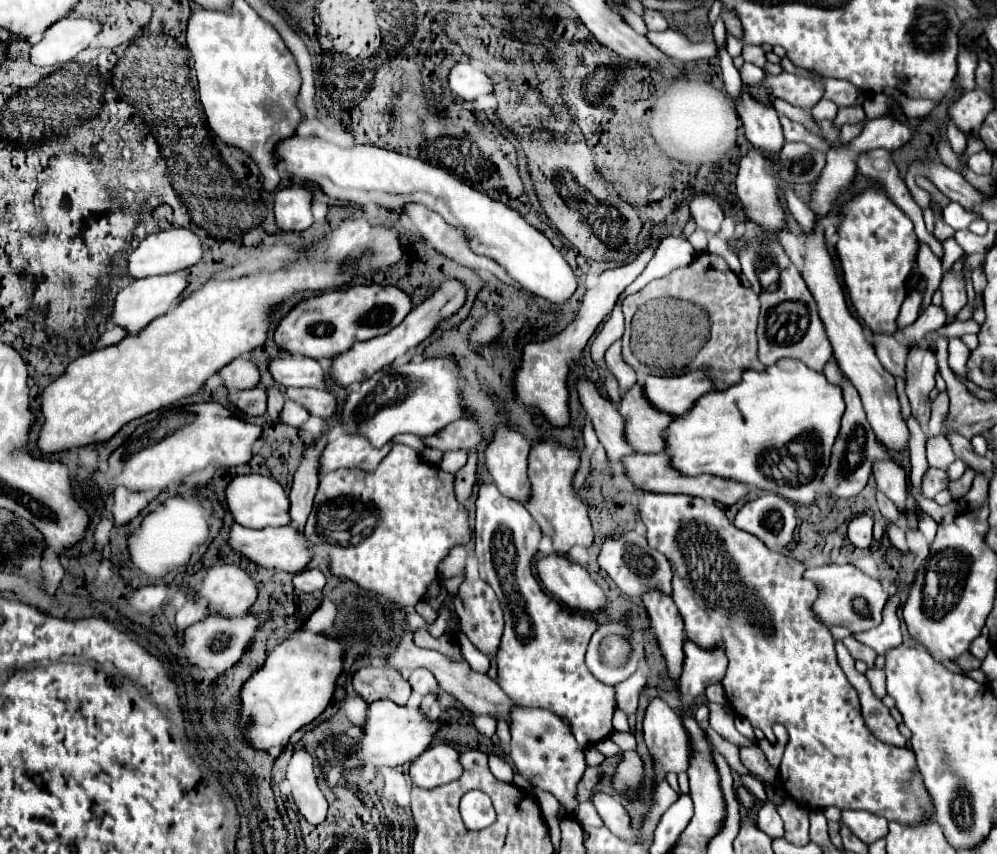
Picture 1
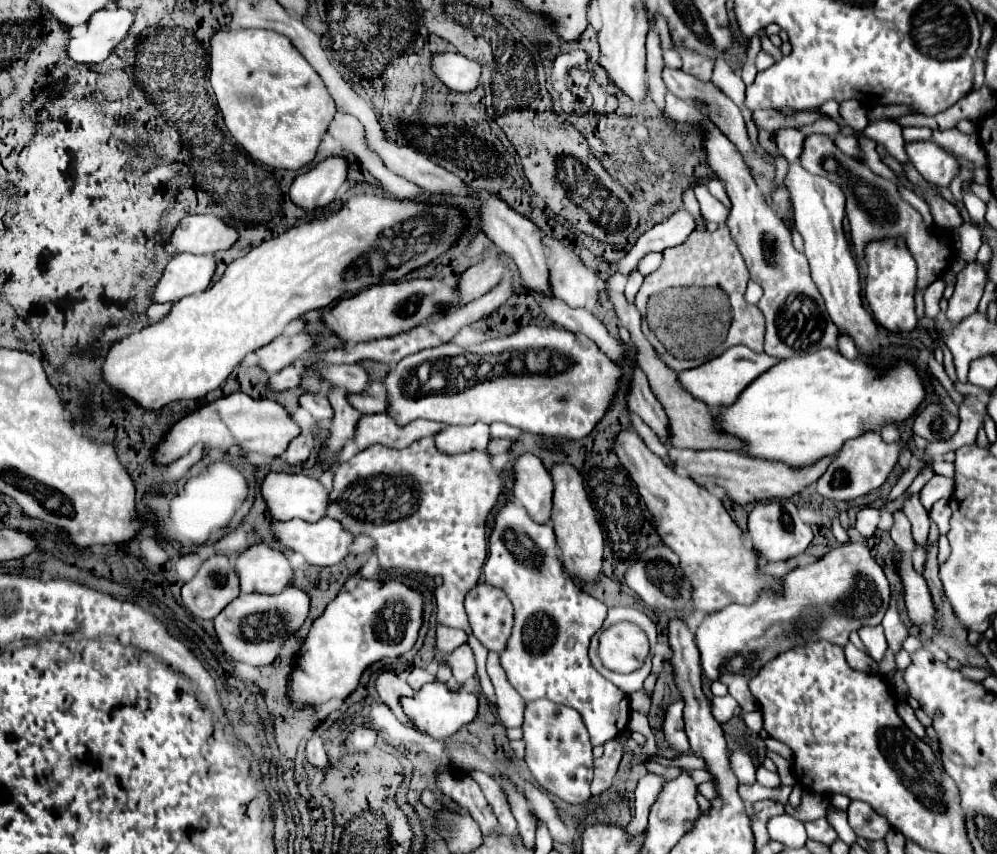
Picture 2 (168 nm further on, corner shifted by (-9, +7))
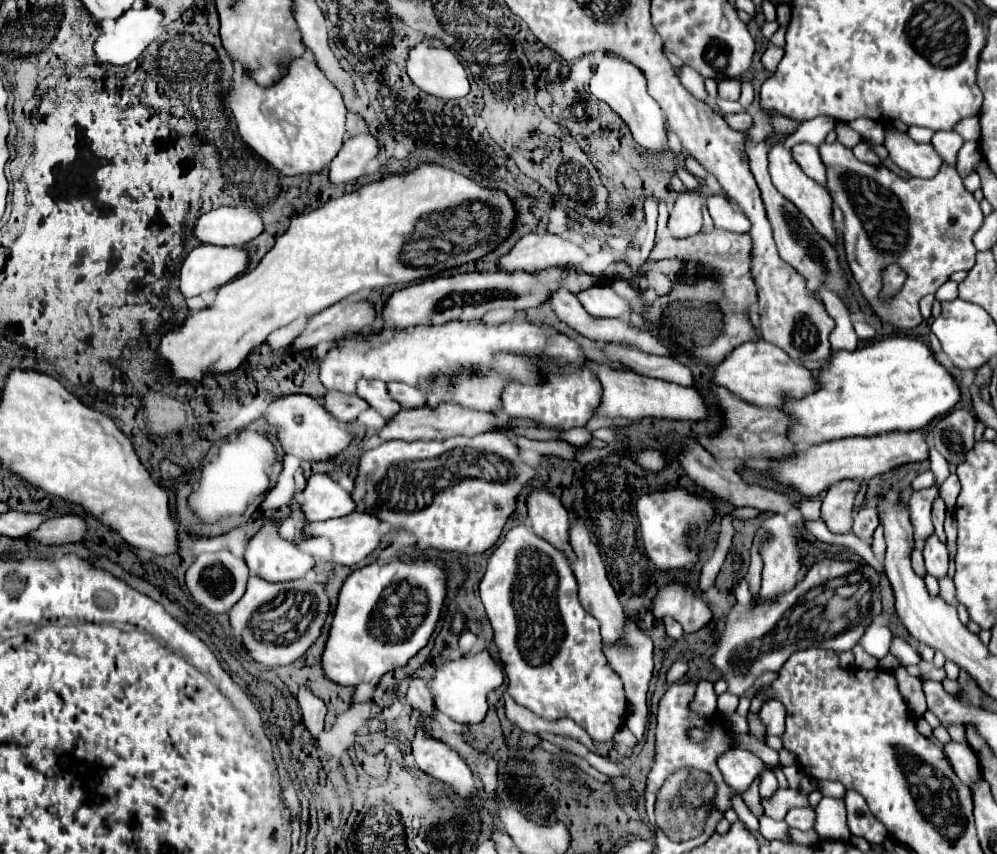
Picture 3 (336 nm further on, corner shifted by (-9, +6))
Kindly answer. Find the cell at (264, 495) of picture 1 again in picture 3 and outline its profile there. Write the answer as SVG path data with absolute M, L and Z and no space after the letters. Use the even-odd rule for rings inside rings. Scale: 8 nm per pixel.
M327 474L309 476L307 488L301 494L301 512L307 522L323 522L329 518L347 516L355 510L349 492L345 492Z

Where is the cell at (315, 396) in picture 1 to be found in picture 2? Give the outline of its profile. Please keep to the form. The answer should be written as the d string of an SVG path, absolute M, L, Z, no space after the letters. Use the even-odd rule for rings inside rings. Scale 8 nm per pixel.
M383 381L371 383L369 389L363 391L363 393L359 393L359 395L349 395L349 401L361 413L381 413L381 411L385 411L389 407Z

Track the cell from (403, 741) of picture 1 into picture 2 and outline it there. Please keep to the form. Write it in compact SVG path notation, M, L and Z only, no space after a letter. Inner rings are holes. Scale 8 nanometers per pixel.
M433 681L433 683L423 685L415 693L413 699L401 699L401 705L423 735L427 735L431 739L443 739L443 737L451 737L463 725L469 725L475 719L479 699L477 699L477 695L473 695L469 691L459 691L457 693L457 691L451 691L445 683Z

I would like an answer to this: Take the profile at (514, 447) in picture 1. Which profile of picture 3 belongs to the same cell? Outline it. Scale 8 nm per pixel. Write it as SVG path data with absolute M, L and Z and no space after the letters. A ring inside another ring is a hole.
M535 488L527 496L527 516L535 534L541 534L555 548L563 548L569 562L573 560L573 552L569 548L569 514L559 498L555 498L545 488Z

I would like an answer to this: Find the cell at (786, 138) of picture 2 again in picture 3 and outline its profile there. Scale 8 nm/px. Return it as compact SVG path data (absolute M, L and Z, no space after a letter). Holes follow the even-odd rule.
M801 142L801 144L795 144L791 148L791 154L795 158L795 162L801 166L801 170L817 180L819 184L825 186L825 166L821 164L821 158L819 158L819 152L817 152L817 146L813 144L807 144L807 142Z

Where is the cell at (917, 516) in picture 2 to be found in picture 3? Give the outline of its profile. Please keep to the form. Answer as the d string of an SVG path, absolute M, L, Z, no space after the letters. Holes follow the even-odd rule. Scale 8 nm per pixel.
M931 534L931 536L925 540L923 556L925 556L925 568L927 568L929 574L933 574L935 578L941 578L941 576L947 574L949 552L947 552L947 548L937 540L935 534Z

